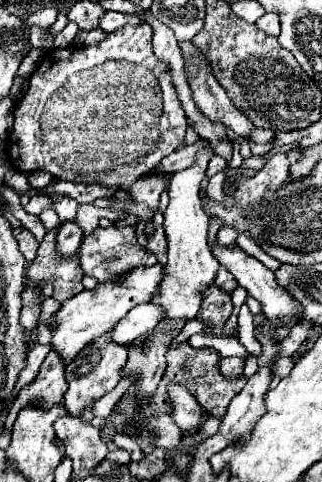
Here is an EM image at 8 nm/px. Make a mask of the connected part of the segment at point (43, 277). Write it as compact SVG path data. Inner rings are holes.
M57 230L45 234L45 238L39 246L37 258L27 268L27 284L45 286L51 282L55 286L53 298L57 302L65 302L65 300L73 298L75 294L83 292L83 284L81 284L83 270L75 256L61 258L55 252L55 234L57 234Z

